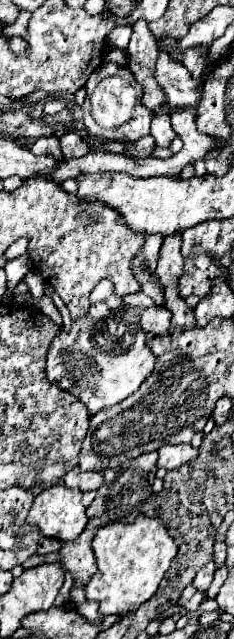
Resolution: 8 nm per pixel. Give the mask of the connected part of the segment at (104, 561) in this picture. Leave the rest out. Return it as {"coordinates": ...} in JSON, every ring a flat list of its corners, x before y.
{"coordinates":[[139,514,131,524,101,526,93,536,93,552,97,558,97,572,85,586,87,600,99,602,99,614,129,614,147,602,159,588,177,544,169,536,165,524,159,518,147,518]]}

